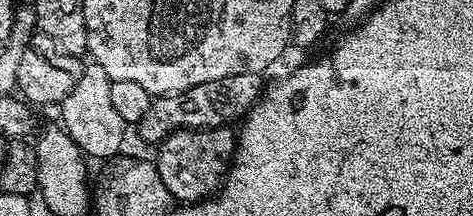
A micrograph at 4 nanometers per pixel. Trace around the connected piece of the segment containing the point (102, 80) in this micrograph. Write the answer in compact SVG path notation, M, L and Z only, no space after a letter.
M89 62L84 68L82 77L78 77L78 85L74 85L74 89L70 89L70 93L66 93L66 97L58 104L62 130L74 141L74 145L78 145L78 149L92 161L112 159L124 147L126 125L110 98L111 84L112 79L106 73L106 69L102 69L102 65Z

